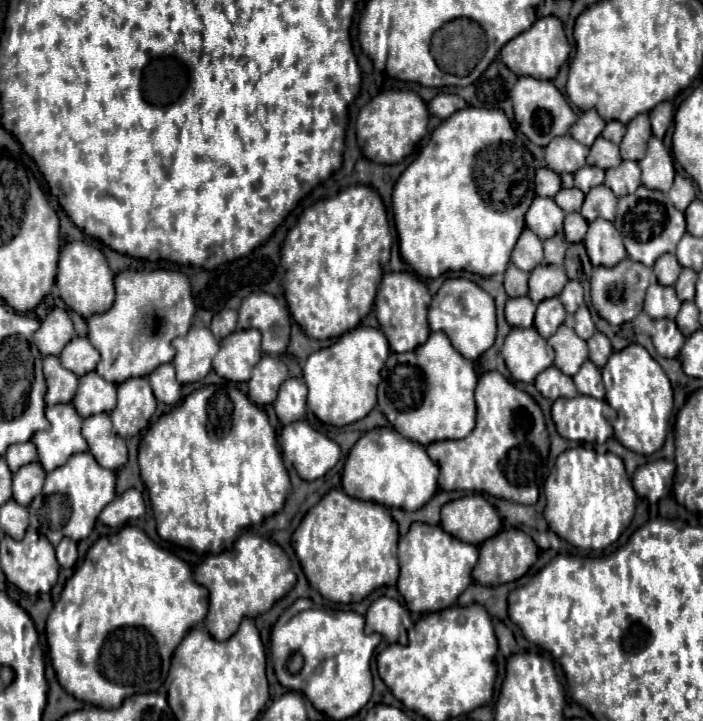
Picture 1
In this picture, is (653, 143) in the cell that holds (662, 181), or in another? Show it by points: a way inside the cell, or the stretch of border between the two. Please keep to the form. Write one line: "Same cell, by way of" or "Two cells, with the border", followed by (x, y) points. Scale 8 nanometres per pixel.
Same cell, by way of (661, 161)

